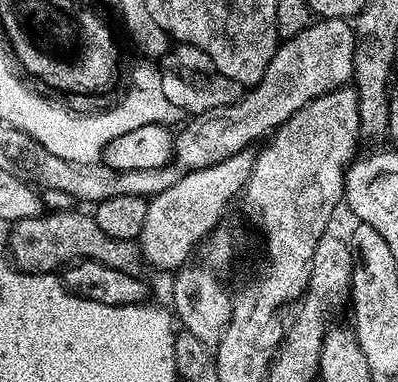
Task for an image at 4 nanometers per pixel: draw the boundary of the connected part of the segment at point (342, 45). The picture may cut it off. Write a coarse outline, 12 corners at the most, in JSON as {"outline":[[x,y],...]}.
{"outline":[[354,25],[280,43],[237,103],[196,113],[172,161],[116,172],[35,144],[42,189],[89,204],[153,197],[268,137],[354,75]]}

